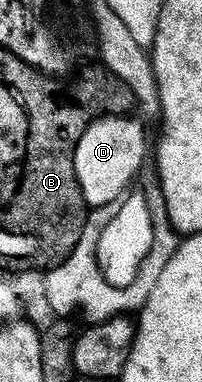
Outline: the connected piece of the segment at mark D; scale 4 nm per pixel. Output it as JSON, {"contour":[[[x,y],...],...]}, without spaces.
{"contour":[[[125,115],[98,117],[84,126],[74,151],[74,171],[85,206],[95,207],[111,201],[120,201],[125,190],[133,184],[140,165],[146,160],[143,124],[145,125],[145,122],[135,116]]]}

